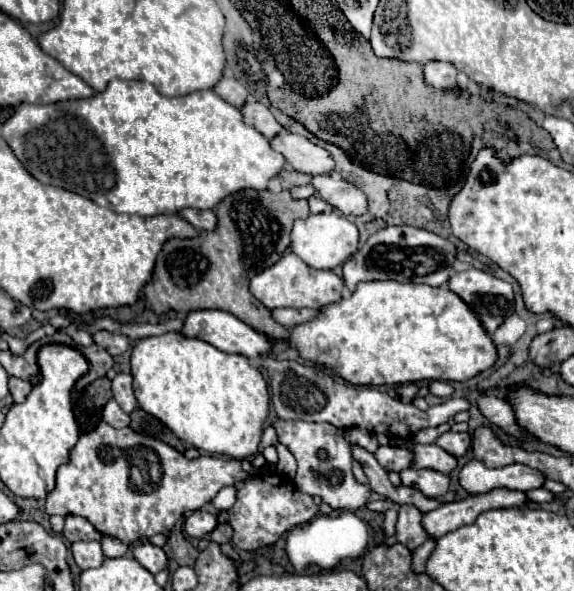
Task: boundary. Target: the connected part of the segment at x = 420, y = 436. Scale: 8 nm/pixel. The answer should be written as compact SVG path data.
M439 424L439 426L435 426L435 428L425 428L425 430L419 430L419 432L413 436L413 440L419 442L419 444L435 444L437 438L439 438L439 434L443 434L443 432L447 432L447 430L450 430L449 424Z

